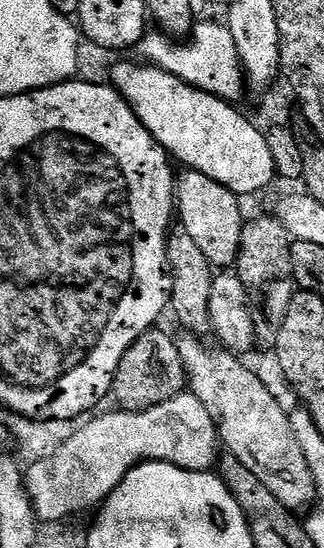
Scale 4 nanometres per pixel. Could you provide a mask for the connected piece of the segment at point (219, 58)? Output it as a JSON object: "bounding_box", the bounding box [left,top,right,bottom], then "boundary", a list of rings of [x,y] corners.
{"bounding_box":[134,20,246,103],"boundary":[[[201,20],[190,34],[192,45],[175,45],[173,38],[163,31],[145,32],[144,38],[134,47],[134,53],[141,62],[154,65],[195,89],[213,93],[223,101],[232,103],[240,92],[245,92],[246,78],[240,63],[238,47],[230,35],[227,24],[215,25],[212,21]]]}

